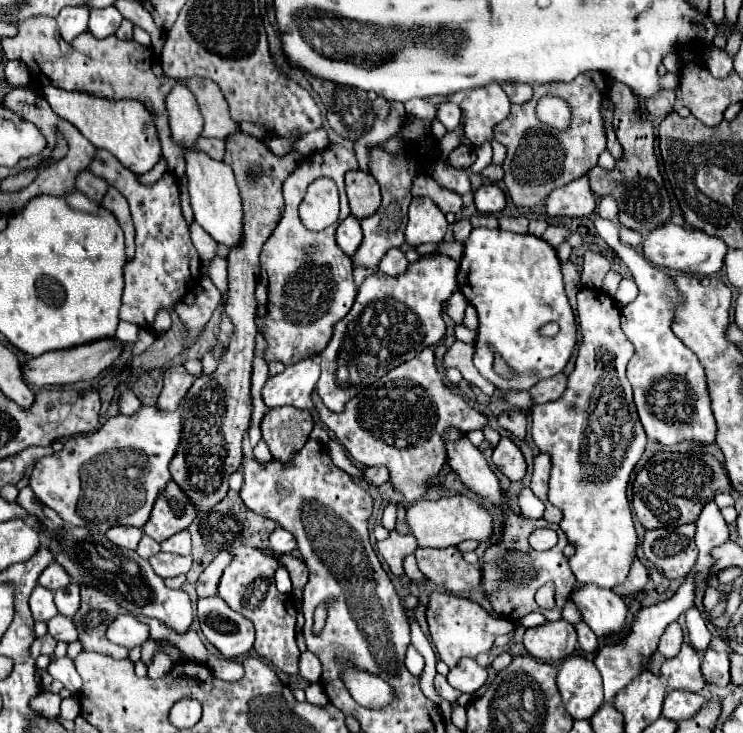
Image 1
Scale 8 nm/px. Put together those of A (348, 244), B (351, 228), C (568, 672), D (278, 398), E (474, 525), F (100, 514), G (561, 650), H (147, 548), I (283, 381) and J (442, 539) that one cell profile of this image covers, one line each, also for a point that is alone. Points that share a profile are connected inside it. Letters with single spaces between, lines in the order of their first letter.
A B
C
D I
E J
F
G
H

